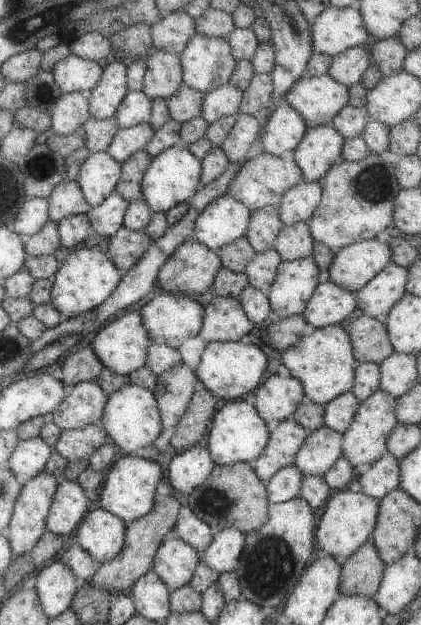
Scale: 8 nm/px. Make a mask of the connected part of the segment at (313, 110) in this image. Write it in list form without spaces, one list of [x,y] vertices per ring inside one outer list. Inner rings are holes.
[[[327,74],[302,76],[288,88],[284,100],[304,120],[306,129],[327,125],[348,105],[348,87],[330,79]]]

